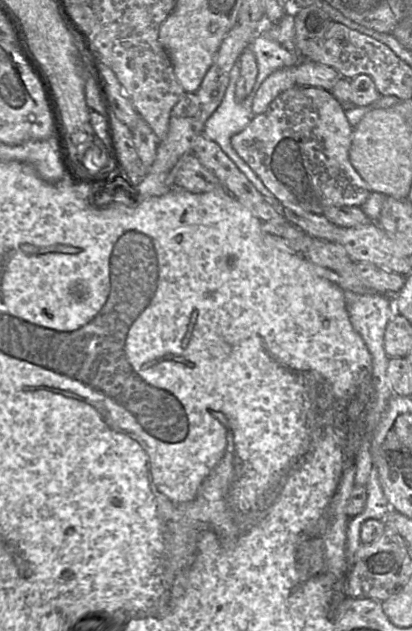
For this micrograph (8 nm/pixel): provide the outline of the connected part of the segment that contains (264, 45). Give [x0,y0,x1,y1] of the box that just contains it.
[250,19,301,90]

